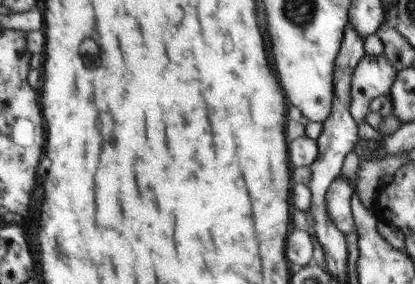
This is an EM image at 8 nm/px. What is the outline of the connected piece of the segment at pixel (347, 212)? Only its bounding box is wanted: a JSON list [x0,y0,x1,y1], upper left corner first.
[327,175,354,233]

